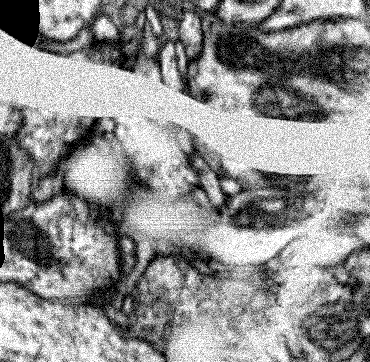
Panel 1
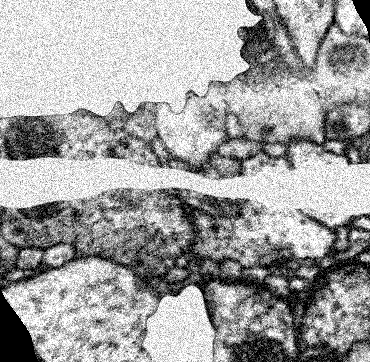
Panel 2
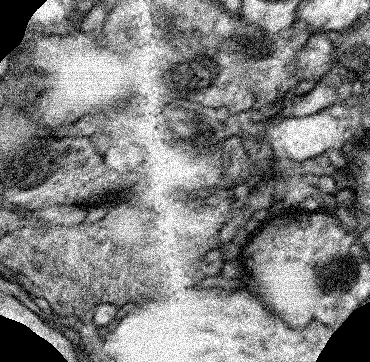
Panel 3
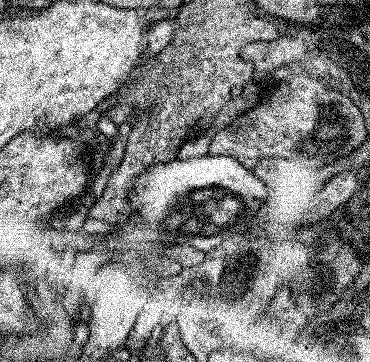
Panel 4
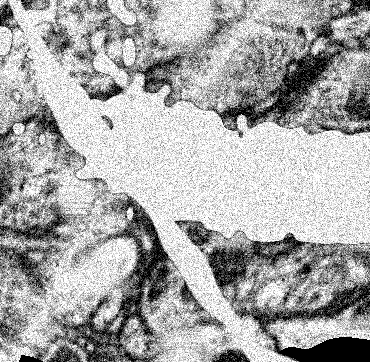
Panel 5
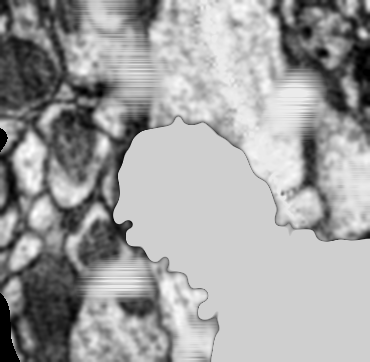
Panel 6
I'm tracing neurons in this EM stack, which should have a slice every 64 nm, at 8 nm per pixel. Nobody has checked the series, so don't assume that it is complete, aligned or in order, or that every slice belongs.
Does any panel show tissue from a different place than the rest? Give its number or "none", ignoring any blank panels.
6

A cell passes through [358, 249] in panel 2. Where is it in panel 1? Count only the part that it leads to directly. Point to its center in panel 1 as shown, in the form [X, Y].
[150, 43]

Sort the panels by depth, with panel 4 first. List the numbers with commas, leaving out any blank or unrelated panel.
4, 5, 3, 1, 2

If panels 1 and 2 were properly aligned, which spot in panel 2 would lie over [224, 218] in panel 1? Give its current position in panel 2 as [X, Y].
[220, 154]

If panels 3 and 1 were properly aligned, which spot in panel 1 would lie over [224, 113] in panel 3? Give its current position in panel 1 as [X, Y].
[221, 176]

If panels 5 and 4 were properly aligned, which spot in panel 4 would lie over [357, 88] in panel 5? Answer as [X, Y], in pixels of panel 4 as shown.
[320, 121]

